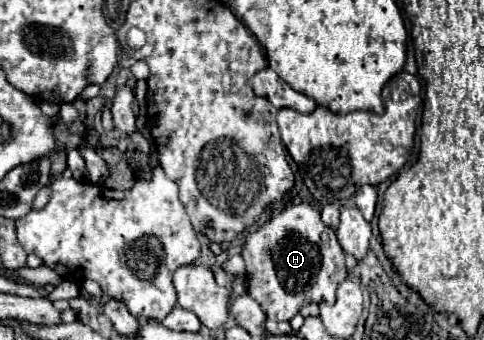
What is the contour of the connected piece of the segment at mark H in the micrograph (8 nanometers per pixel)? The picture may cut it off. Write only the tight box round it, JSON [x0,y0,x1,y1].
[242,204,348,322]

